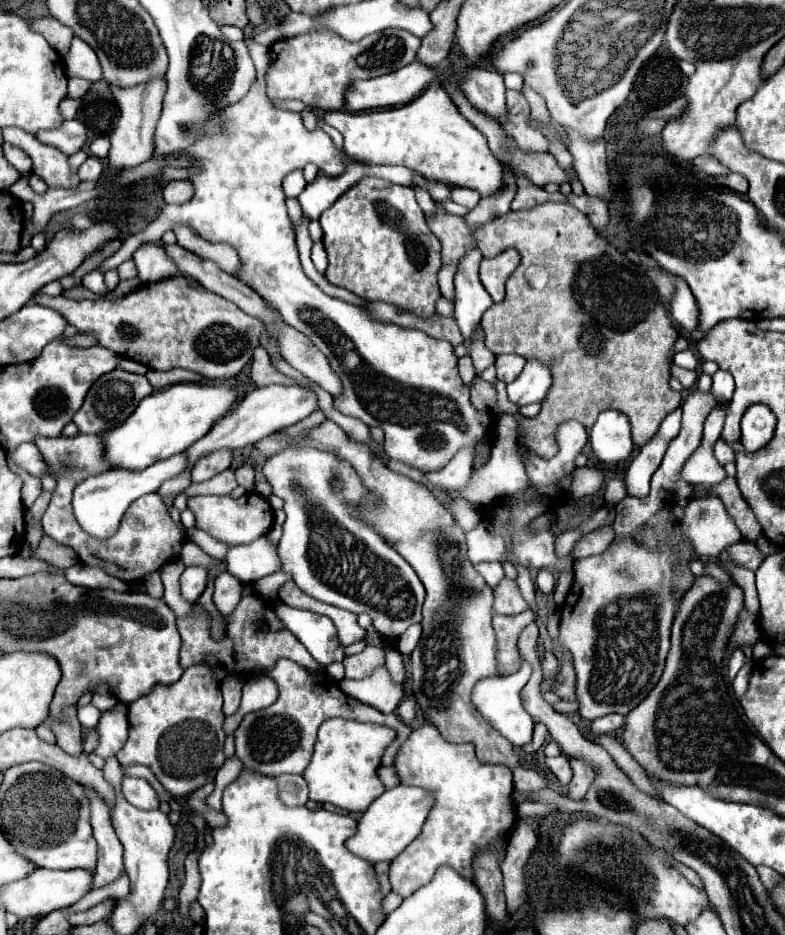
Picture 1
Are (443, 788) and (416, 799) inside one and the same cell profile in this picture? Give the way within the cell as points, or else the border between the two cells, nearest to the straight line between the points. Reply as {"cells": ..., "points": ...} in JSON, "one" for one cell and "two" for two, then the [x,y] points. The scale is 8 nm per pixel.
{"cells":"two","points":[[391,862],[417,838],[417,835],[420,835],[430,810],[435,806],[435,795],[431,791],[419,786],[401,783]]}

